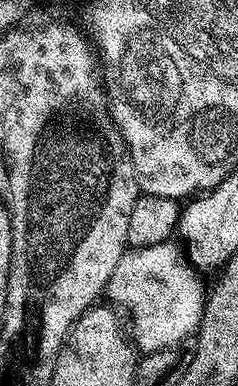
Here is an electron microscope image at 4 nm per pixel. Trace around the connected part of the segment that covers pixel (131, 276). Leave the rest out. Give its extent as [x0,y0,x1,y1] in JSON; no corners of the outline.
[106,241,206,354]

